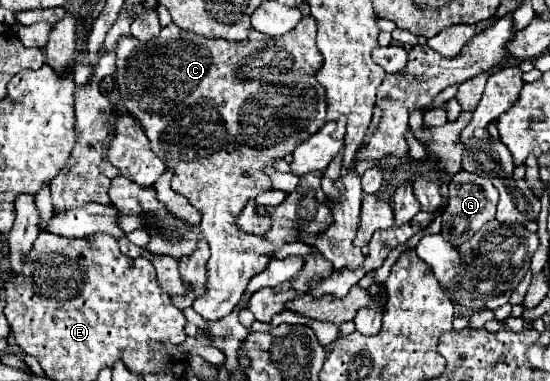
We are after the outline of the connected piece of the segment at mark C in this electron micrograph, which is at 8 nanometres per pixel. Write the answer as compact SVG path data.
M304 16L300 20L300 24L290 30L288 34L282 34L282 36L264 36L260 32L256 32L254 28L248 30L248 36L240 42L228 42L228 40L206 40L206 36L198 36L196 32L190 32L190 30L180 30L174 22L170 22L166 28L162 28L160 36L158 38L152 38L148 42L142 42L134 36L122 36L120 40L116 40L116 86L120 90L120 98L124 102L124 108L136 116L140 120L140 124L144 126L144 132L150 140L150 146L152 150L162 158L166 160L166 166L174 170L174 178L172 178L172 190L182 194L194 208L198 208L202 212L202 222L200 222L200 228L202 228L202 234L210 246L210 260L208 260L208 282L206 282L206 292L202 296L198 296L192 304L192 308L204 318L204 320L220 320L224 316L228 316L234 306L240 302L242 294L246 292L246 286L250 282L252 276L264 272L268 268L268 262L272 258L278 258L278 260L284 260L292 254L298 254L298 256L306 256L306 252L310 252L310 246L304 244L304 242L288 242L284 244L282 248L276 248L264 238L264 236L254 236L254 234L248 234L244 230L240 230L236 226L236 218L238 214L244 210L246 202L256 198L260 192L264 190L272 190L272 178L268 174L268 168L274 166L276 160L292 154L296 150L296 146L300 146L302 142L306 142L314 132L318 132L324 124L326 124L326 90L322 84L318 84L316 80L316 72L320 70L322 66L322 54L316 46L316 20L312 16Z

